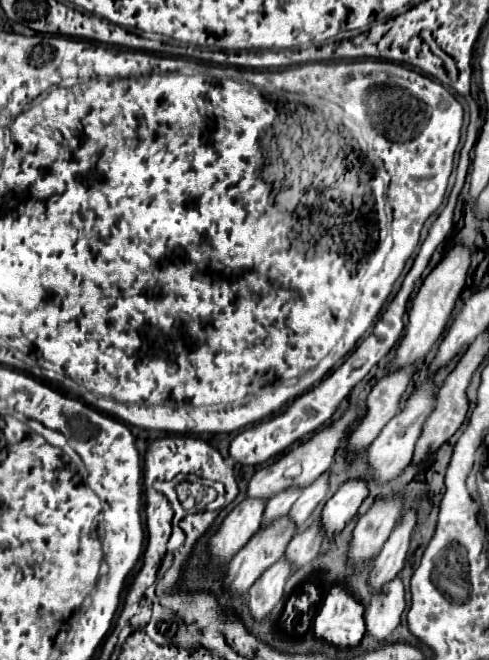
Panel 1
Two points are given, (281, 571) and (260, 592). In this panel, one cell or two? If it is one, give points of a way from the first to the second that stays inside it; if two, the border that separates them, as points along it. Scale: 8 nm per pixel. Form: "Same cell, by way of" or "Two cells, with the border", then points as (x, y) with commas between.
Same cell, by way of (273, 584)

